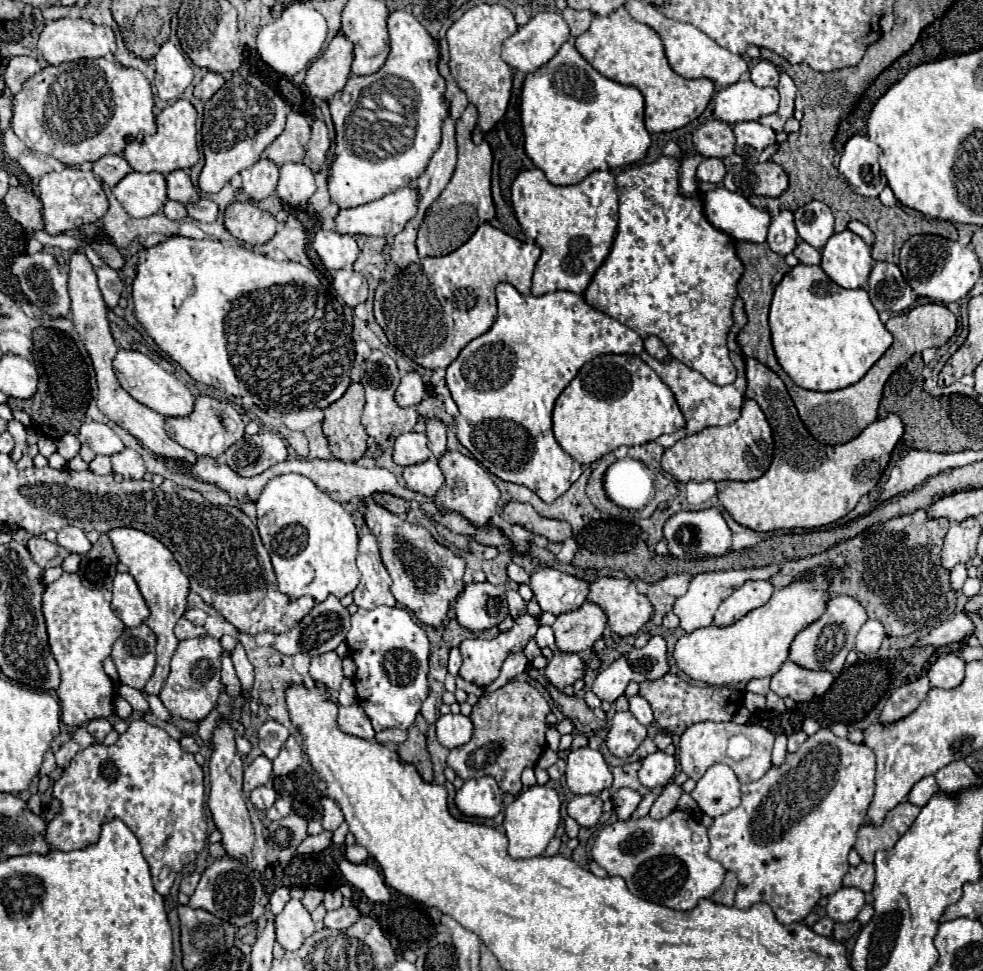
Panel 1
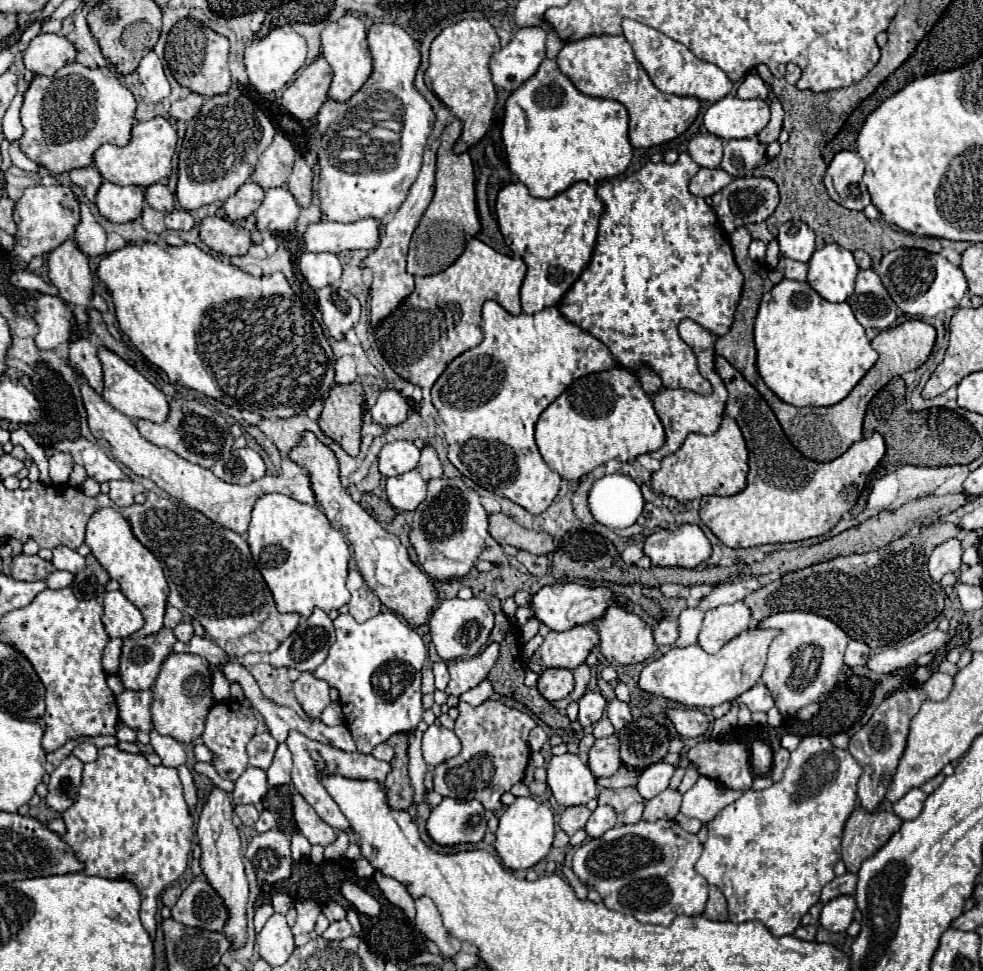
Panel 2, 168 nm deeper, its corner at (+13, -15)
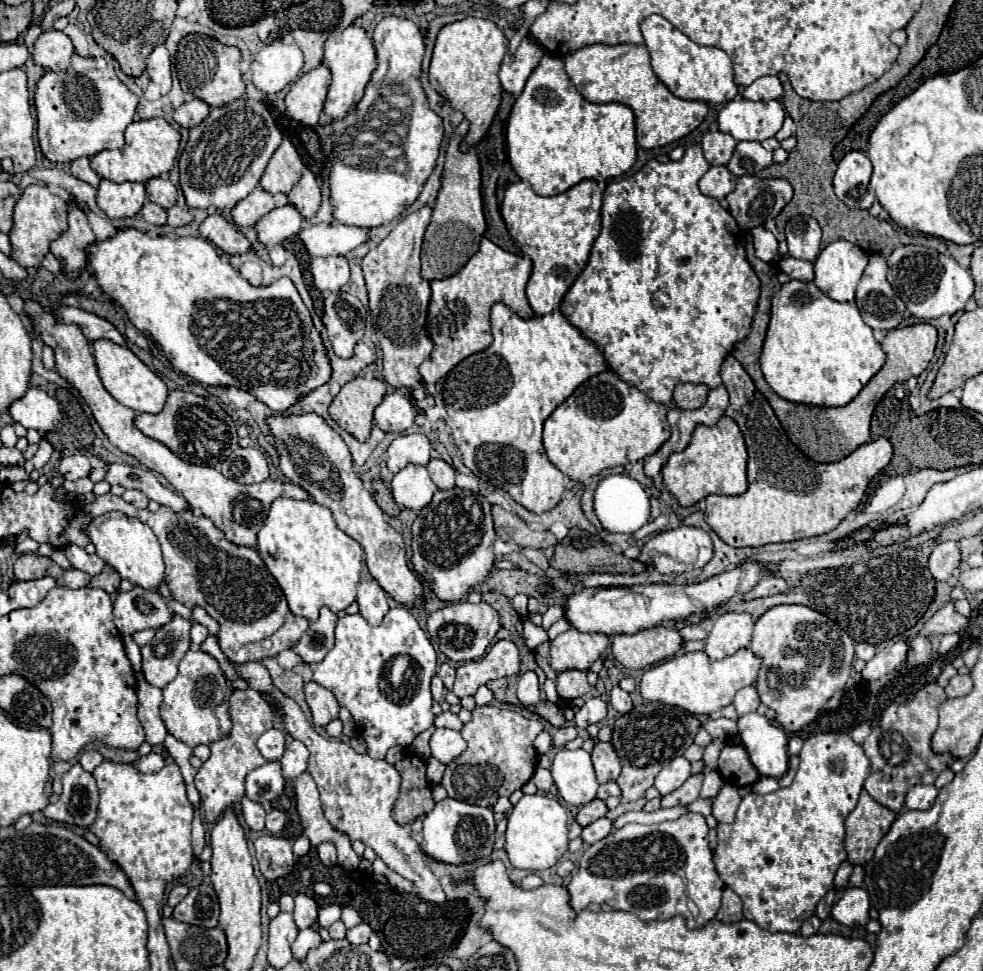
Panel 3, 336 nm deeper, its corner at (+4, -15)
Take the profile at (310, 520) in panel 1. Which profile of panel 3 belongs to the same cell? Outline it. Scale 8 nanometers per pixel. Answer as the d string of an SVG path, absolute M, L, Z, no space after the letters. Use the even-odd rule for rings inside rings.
M276 499L258 533L258 553L284 591L294 615L316 621L322 607L338 613L356 601L364 551L358 541L336 527L332 511L312 499Z

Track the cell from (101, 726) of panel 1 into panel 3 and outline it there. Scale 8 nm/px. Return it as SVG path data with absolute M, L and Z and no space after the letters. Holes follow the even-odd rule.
M84 751L80 757L80 765L84 767L84 771L92 773L98 765L102 763L102 755L98 751Z

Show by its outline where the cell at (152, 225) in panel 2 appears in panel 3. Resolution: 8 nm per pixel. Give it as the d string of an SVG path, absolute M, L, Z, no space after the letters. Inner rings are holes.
M146 201L144 207L140 209L140 213L152 225L166 225L166 211L160 205L156 205L156 203Z

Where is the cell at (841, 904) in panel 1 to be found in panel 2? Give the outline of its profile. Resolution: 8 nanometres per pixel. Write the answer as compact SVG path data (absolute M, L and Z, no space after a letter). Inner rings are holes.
M841 895L833 901L829 901L823 911L821 911L821 927L825 927L831 933L839 933L845 931L851 921L853 921L853 913L855 913L857 905L855 905L855 897L851 895Z

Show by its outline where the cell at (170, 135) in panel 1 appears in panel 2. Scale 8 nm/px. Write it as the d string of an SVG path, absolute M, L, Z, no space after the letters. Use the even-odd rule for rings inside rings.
M153 117L145 123L137 123L131 131L131 143L125 147L101 145L95 151L95 167L103 179L115 185L149 187L153 183L169 179L173 171L173 153L177 147L177 131L165 117Z

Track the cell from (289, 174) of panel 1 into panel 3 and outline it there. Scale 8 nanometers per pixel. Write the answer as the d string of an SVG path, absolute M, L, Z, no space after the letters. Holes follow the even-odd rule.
M284 205L284 207L276 207L268 215L264 215L256 223L254 229L258 233L258 241L266 249L272 249L274 245L282 243L284 239L294 237L302 229L302 217L292 205Z

